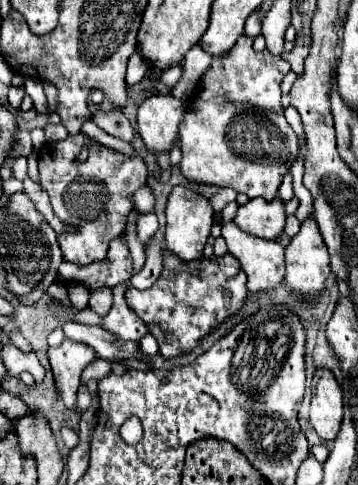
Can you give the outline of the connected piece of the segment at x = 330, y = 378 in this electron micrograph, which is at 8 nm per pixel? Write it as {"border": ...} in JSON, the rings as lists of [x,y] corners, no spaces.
{"border":[[[316,369],[314,373],[310,423],[324,441],[338,435],[342,423],[342,389],[330,369]]]}

